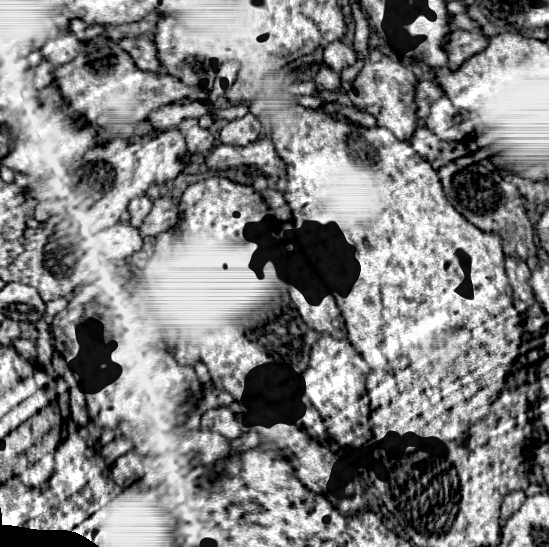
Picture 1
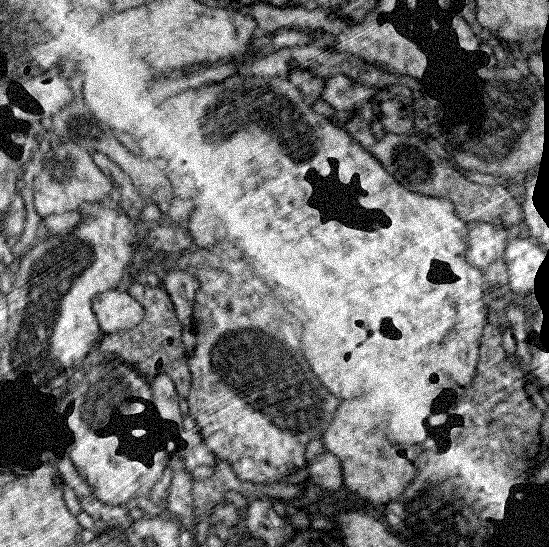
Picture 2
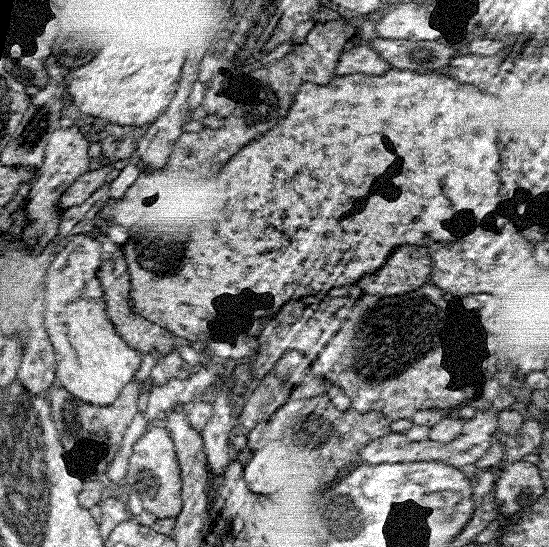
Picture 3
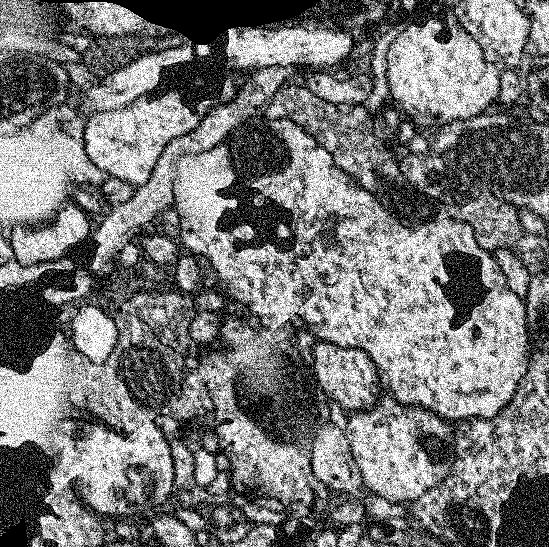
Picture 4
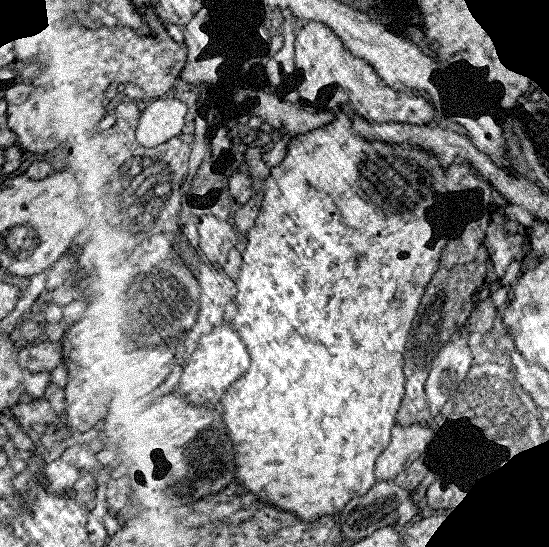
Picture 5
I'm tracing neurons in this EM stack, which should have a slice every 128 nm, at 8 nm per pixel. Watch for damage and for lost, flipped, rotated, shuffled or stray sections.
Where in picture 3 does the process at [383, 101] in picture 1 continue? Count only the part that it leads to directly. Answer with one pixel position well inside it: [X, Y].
[197, 95]

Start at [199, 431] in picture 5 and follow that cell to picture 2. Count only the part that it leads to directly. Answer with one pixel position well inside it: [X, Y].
[374, 470]

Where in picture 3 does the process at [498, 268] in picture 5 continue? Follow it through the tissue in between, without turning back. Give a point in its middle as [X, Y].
[82, 190]

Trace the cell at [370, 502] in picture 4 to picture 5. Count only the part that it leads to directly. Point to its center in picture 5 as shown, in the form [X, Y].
[117, 491]

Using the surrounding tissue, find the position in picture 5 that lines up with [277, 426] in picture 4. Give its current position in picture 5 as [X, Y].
[133, 323]

